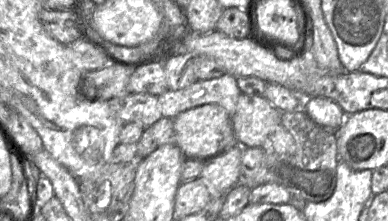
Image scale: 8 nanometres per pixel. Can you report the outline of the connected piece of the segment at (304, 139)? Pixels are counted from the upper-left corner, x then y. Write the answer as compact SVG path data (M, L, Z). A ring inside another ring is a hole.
M301 108L296 109L294 111L291 111L291 112L282 112L281 113L281 123L280 124L293 137L295 148L296 148L295 153L292 154L292 155L280 155L280 154L277 154L273 151L269 151L267 149L266 156L262 160L262 162L260 163L259 167L255 167L253 169L248 169L248 168L241 169L241 164L240 164L240 175L239 175L239 178L238 178L238 181L237 181L236 185L246 186L246 187L251 189L251 188L254 188L258 185L262 185L262 184L265 184L265 183L276 183L276 184L279 184L279 185L283 186L285 189L287 189L288 192L292 196L300 197L300 198L304 199L307 202L319 203L319 202L323 202L323 201L327 200L332 195L333 190L335 188L335 183L336 183L336 166L337 166L338 157L337 157L336 137L333 133L334 130L330 130L328 128L324 128L324 127L316 124L314 121L312 121L308 117L308 115Z

